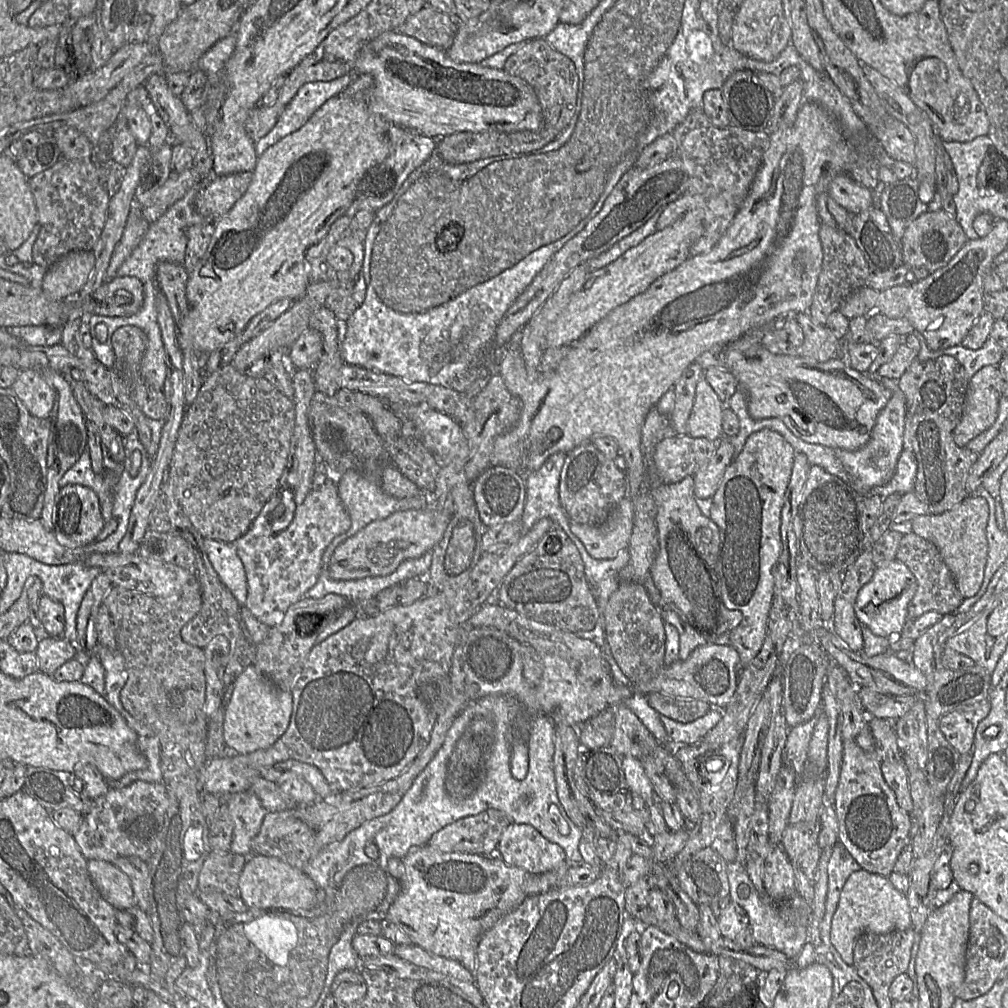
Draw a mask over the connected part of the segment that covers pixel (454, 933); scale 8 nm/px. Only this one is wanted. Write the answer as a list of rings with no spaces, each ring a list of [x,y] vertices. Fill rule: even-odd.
[[[426,843],[412,848],[403,858],[400,891],[389,907],[386,918],[407,933],[413,943],[436,955],[459,961],[474,976],[478,941],[501,918],[520,906],[528,897],[554,888],[588,885],[601,874],[599,867],[579,865],[581,864],[569,865],[565,861],[549,872],[534,874],[507,864],[497,856],[442,852]]]

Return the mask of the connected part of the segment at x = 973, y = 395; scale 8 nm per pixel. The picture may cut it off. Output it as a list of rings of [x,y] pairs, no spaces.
[[[987,365],[977,371],[969,380],[962,418],[953,431],[953,439],[960,447],[989,429],[998,414],[999,400],[1003,395],[1003,379],[997,366]]]

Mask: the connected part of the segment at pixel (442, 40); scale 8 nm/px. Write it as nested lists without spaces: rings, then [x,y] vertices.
[[[424,6],[410,15],[397,31],[416,38],[424,44],[447,49],[458,30],[459,18]]]

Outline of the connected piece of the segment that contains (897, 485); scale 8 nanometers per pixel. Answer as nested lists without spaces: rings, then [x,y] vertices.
[[[903,450],[899,456],[892,479],[884,486],[871,491],[869,494],[877,494],[886,497],[891,494],[902,495],[913,491],[916,469],[916,462],[911,452]]]

